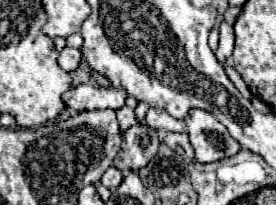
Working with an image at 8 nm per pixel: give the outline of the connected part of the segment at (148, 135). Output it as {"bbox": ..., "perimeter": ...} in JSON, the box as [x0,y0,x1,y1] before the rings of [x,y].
{"bbox":[114,124,158,170],"perimeter":[[[140,124],[132,126],[122,134],[120,154],[114,158],[114,166],[118,170],[134,170],[144,168],[158,152],[158,134],[156,130]]]}

